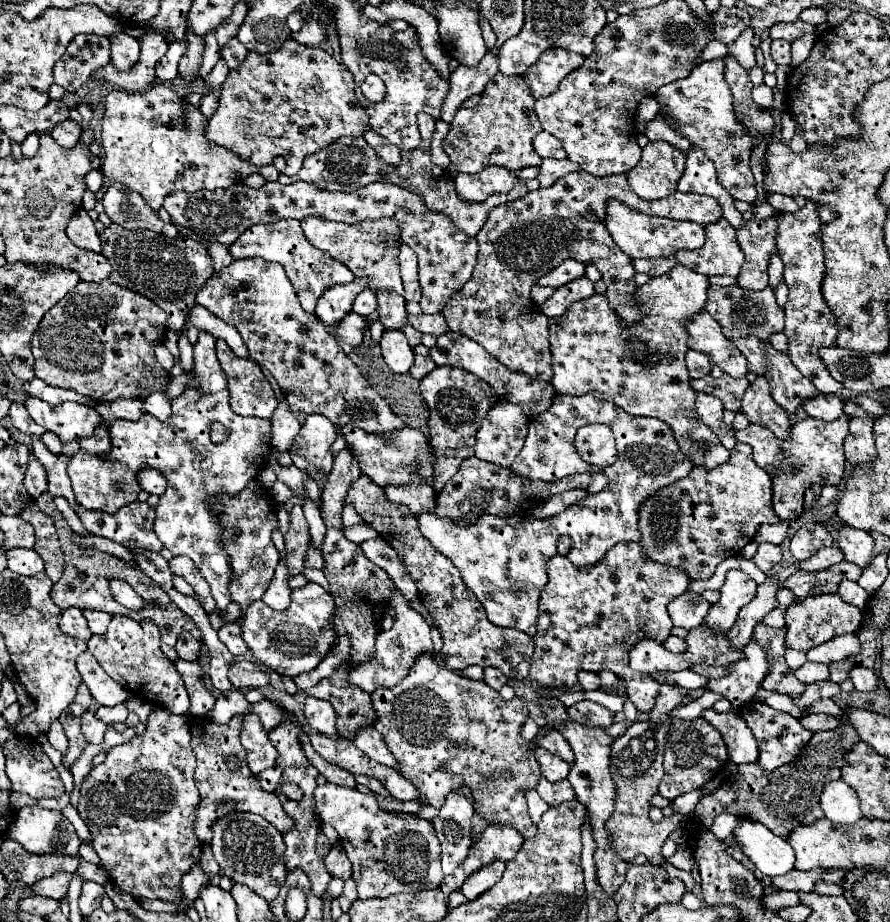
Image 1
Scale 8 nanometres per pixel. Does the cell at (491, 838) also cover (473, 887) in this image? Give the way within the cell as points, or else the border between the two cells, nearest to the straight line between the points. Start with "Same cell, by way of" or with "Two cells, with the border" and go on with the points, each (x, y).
Two cells, with the border (460, 890), (466, 879), (473, 875), (473, 872), (479, 870), (479, 868), (492, 864), (495, 860), (506, 863)

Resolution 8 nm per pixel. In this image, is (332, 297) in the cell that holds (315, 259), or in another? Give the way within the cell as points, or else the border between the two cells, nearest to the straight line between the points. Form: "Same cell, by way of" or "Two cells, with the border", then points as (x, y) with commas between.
Two cells, with the border (315, 313), (317, 300), (321, 297), (321, 294), (323, 294), (323, 292), (327, 288), (339, 284), (348, 284), (349, 282), (352, 282), (356, 277)

